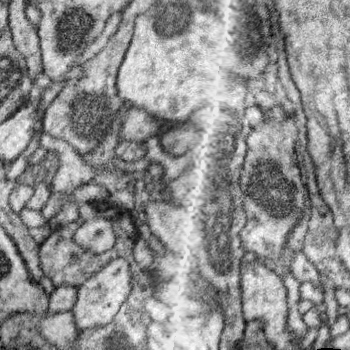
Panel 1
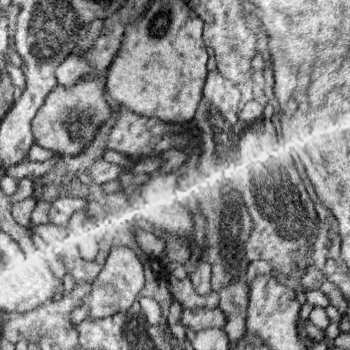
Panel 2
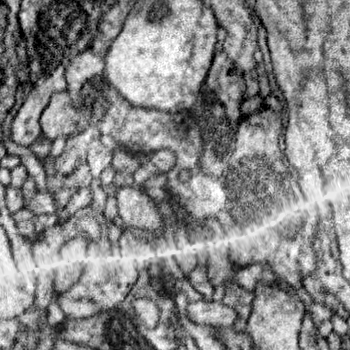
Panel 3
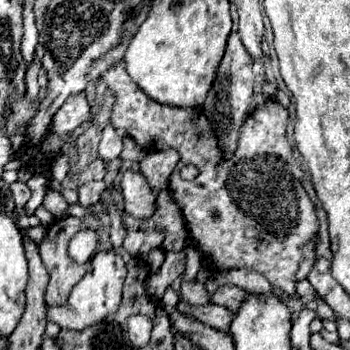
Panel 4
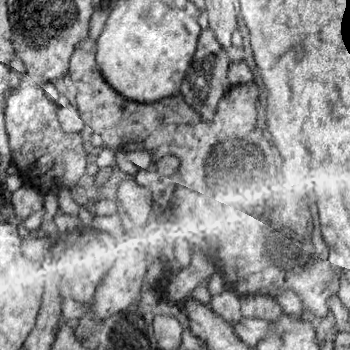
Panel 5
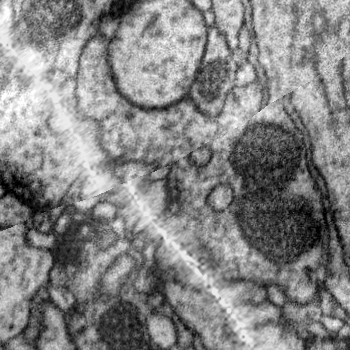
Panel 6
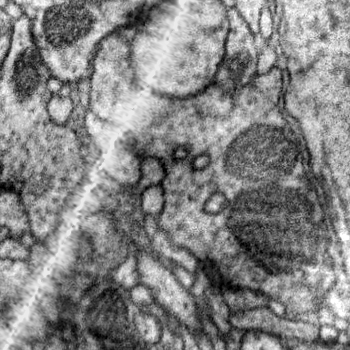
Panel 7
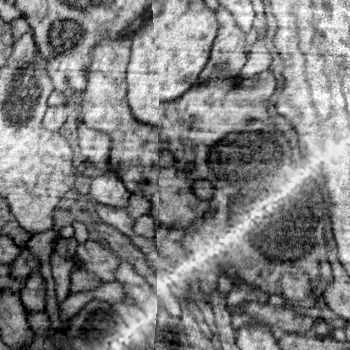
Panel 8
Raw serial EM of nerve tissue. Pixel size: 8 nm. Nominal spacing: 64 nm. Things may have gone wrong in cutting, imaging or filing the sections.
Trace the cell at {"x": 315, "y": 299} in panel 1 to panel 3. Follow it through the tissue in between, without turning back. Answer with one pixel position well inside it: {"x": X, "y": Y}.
{"x": 320, "y": 313}

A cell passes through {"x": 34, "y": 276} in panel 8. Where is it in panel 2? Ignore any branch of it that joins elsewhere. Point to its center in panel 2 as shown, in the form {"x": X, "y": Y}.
{"x": 115, "y": 290}

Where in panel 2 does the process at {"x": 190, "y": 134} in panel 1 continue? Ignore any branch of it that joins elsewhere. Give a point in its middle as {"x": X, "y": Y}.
{"x": 173, "y": 160}

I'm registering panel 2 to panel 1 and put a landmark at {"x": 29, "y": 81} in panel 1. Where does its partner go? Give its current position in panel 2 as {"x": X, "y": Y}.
{"x": 10, "y": 85}

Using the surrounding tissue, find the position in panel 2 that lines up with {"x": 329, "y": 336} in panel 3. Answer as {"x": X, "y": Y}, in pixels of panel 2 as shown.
{"x": 325, "y": 329}

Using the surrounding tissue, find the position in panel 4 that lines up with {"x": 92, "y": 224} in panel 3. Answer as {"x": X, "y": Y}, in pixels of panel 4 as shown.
{"x": 100, "y": 221}

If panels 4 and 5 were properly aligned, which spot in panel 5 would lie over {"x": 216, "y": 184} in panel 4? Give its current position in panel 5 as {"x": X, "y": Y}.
{"x": 196, "y": 179}

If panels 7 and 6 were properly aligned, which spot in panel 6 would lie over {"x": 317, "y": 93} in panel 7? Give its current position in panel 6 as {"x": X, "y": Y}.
{"x": 320, "y": 87}

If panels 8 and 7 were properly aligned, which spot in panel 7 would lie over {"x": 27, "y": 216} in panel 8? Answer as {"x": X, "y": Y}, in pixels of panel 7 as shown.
{"x": 35, "y": 214}

